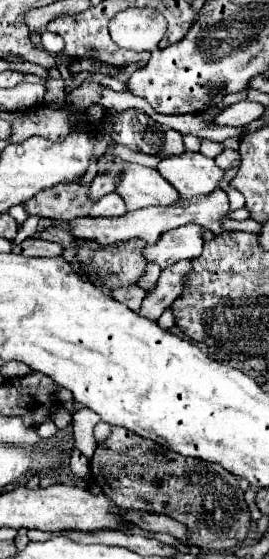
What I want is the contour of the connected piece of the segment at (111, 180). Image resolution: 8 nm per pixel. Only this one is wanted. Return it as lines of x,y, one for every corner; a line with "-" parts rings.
113,166
109,174
97,176
97,178
89,184
89,196
91,196
91,200
99,200
99,198
103,198
107,192
113,192
113,190
115,190
115,174
117,174
117,170
119,170
119,168

